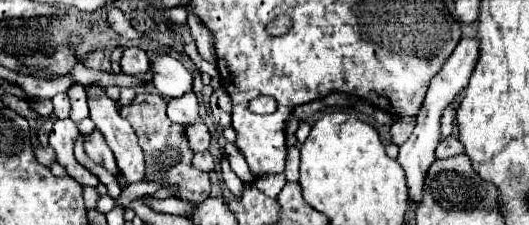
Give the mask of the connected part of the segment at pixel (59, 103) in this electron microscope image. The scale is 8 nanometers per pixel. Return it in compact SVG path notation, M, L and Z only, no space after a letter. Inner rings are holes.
M56 94L52 98L52 102L54 102L54 114L58 118L68 118L70 116L70 100L68 100L66 94Z

